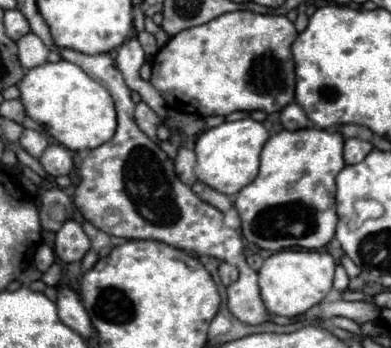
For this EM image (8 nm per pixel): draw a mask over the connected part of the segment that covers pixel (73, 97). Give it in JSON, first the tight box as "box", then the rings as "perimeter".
{"box":[17,62,117,150],"perimeter":[[[45,62],[31,68],[17,88],[21,92],[19,100],[23,102],[27,116],[69,150],[97,148],[115,134],[117,120],[111,94],[73,62]]]}

